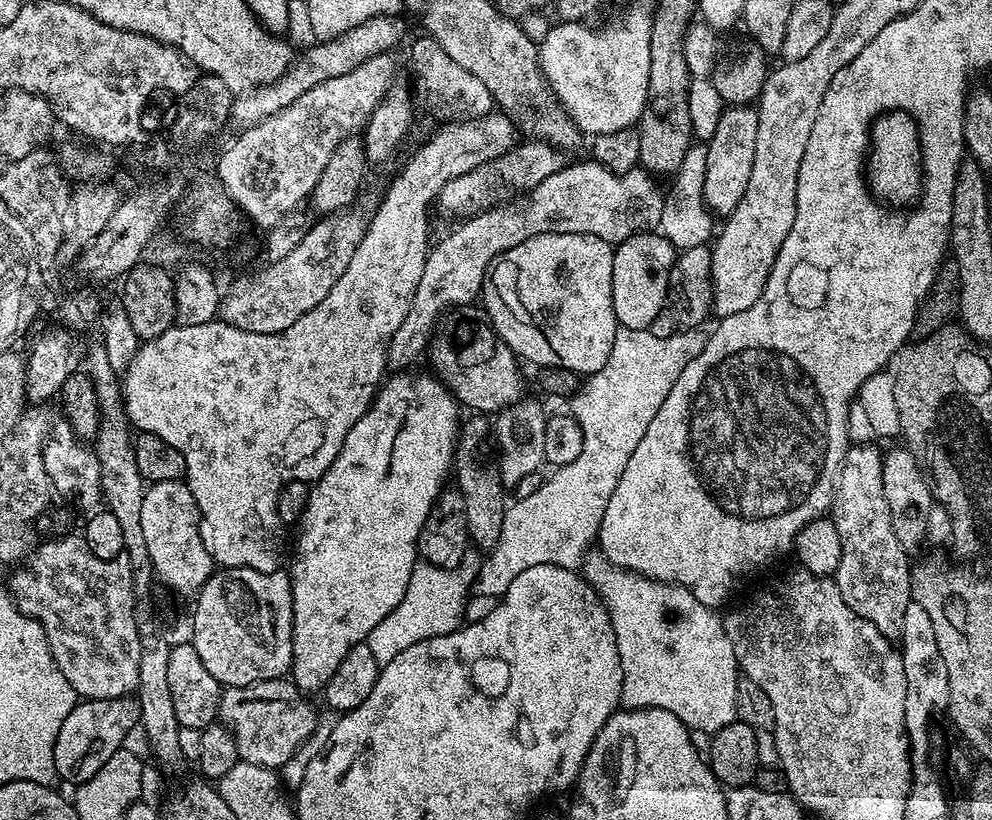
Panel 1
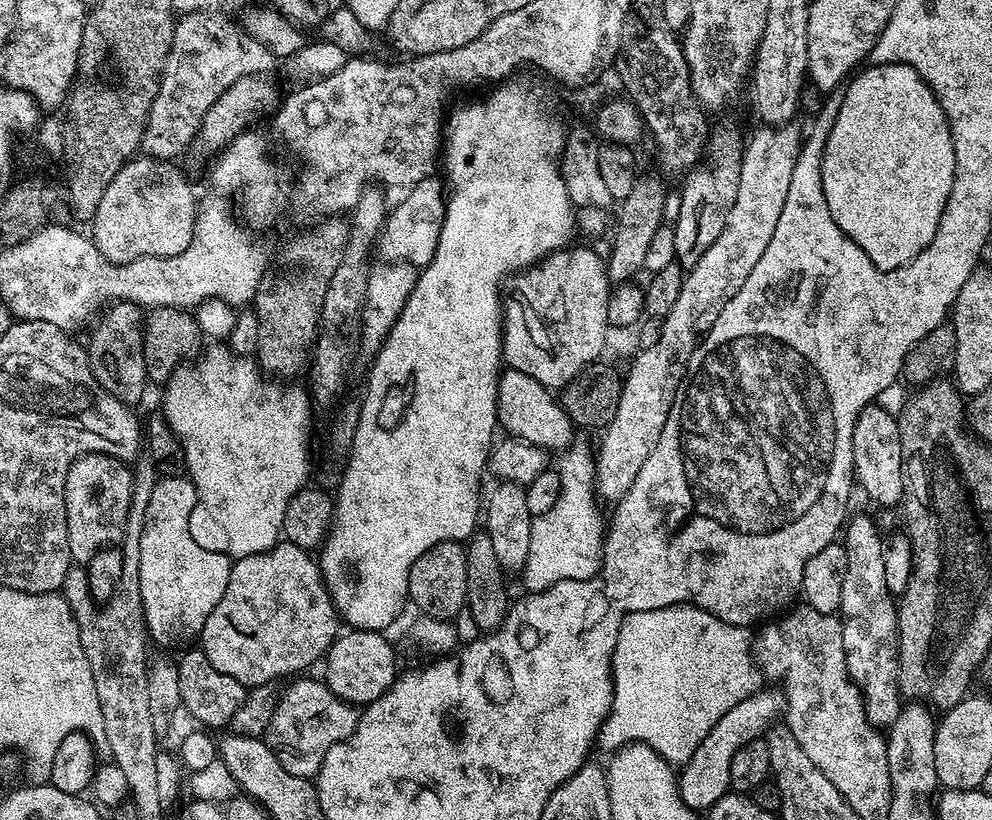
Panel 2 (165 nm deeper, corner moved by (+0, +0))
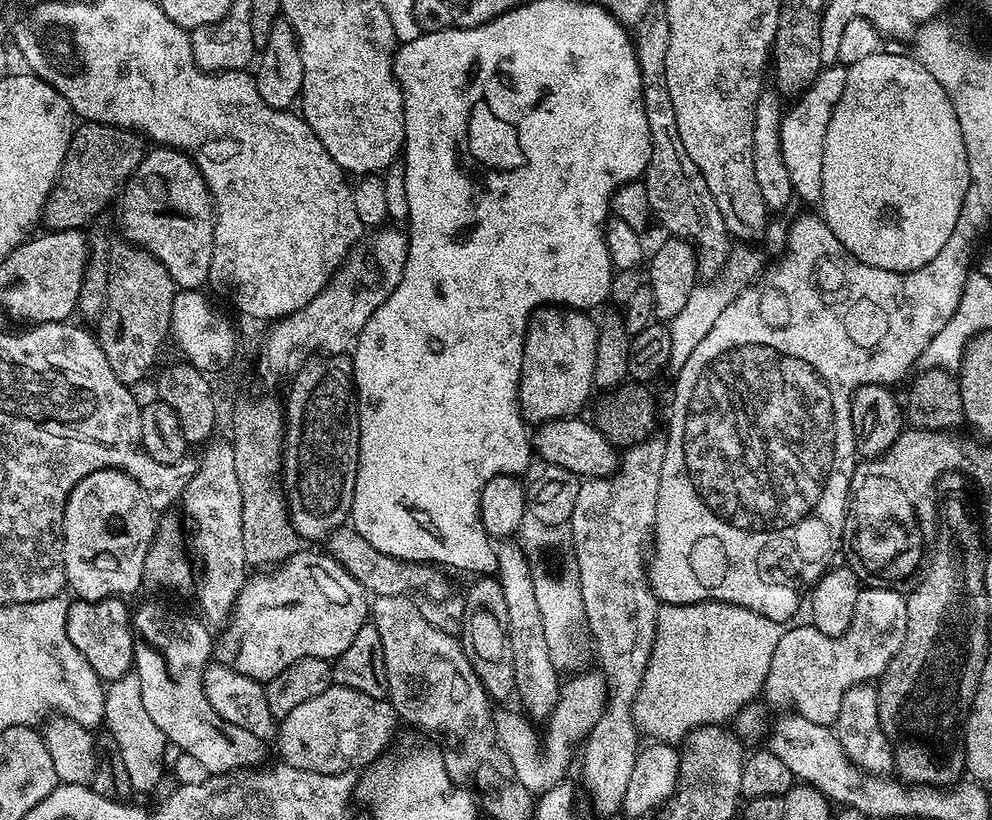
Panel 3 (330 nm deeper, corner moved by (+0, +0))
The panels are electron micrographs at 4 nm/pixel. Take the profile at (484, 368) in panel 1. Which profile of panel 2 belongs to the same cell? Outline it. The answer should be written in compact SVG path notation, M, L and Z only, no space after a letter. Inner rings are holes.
M505 367L500 374L500 398L496 401L496 418L499 427L505 428L509 437L525 440L552 454L567 449L574 440L572 419L566 414L559 399L544 388L542 382L534 382L530 374L522 374L510 367Z

